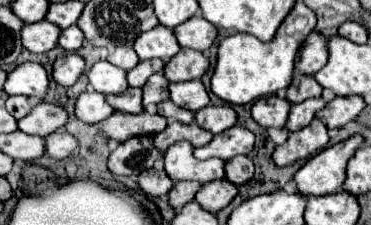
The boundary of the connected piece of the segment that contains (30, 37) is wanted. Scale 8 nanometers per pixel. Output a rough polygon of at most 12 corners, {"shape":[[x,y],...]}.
{"shape":[[47,20],[25,24],[23,46],[49,52],[63,30]]}

